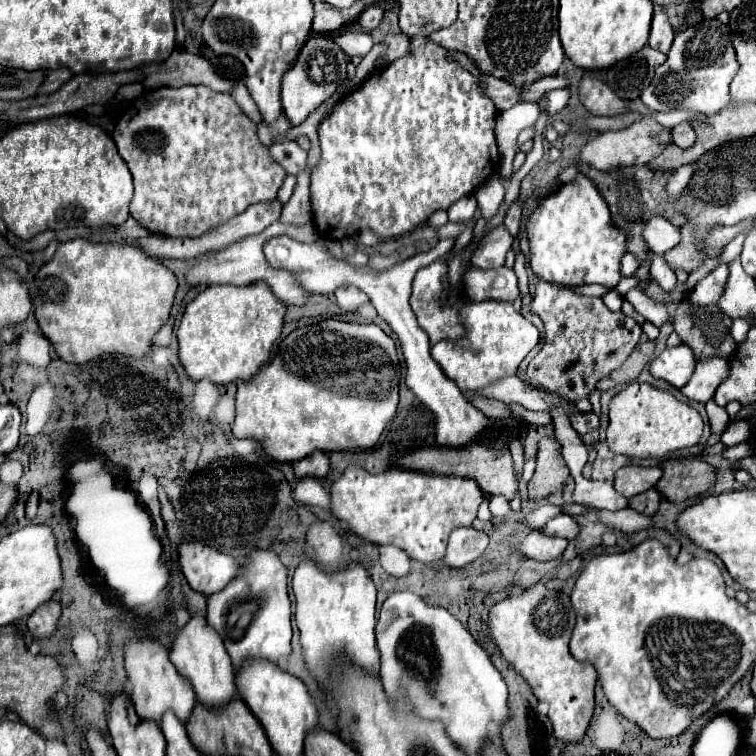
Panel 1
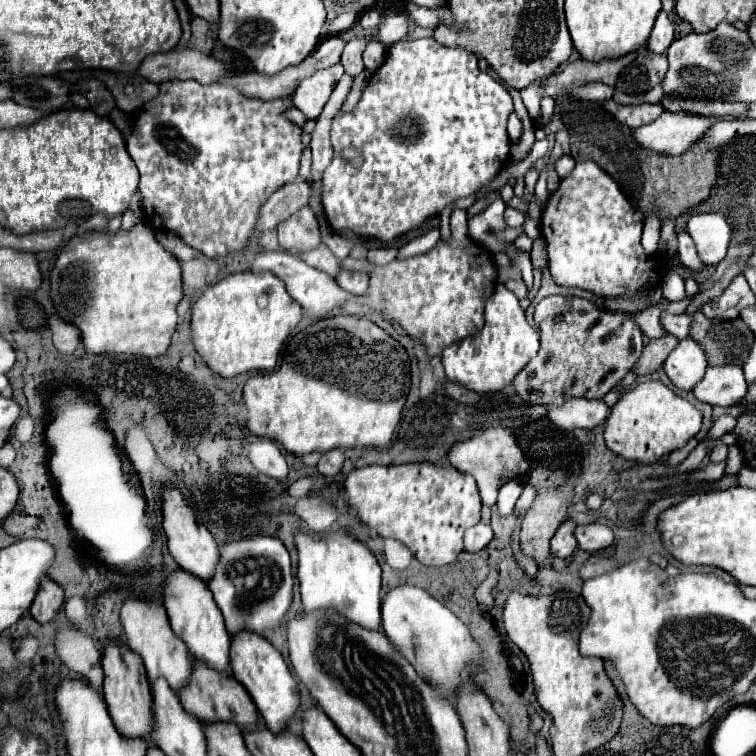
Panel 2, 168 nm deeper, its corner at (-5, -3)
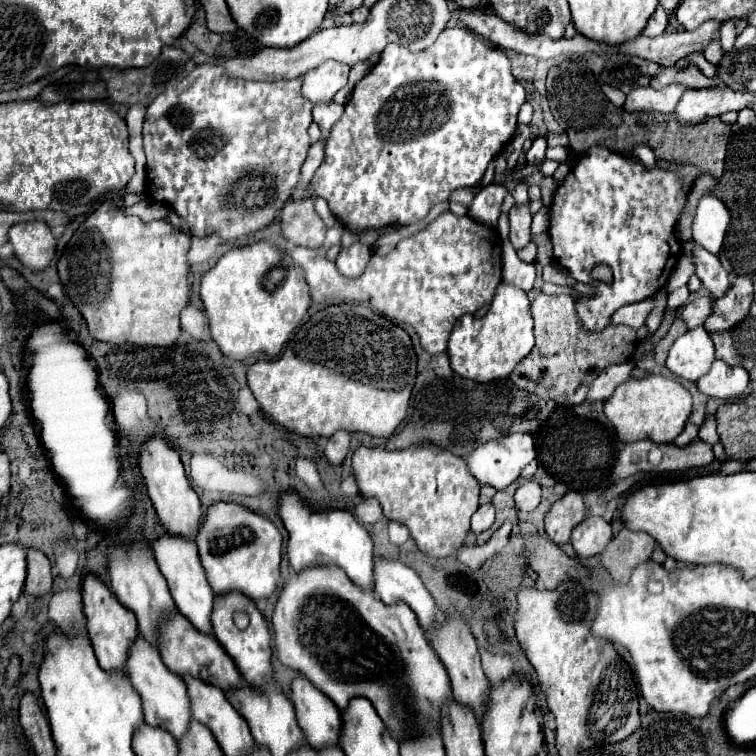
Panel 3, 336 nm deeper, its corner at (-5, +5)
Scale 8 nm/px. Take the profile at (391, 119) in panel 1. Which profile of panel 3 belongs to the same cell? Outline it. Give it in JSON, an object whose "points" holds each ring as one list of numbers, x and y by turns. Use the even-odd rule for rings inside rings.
{"points":[[448,27,440,33,436,43,420,53,412,53,396,43,388,45,380,53,380,61,372,67,372,71,354,87,354,93,350,101,344,105,344,113,338,119,338,123,332,127,328,143,326,143,326,159,322,167,314,173,312,177,312,187,318,197,324,197,332,209,332,213,350,229,350,231,364,231,364,229,382,229,388,225,410,225,422,221,428,211,442,203,448,201,450,193,462,187,474,187,482,177,488,167,488,163,504,149,504,145,512,139,516,131,516,117,520,111,520,105,524,103,524,87,520,81,514,79,510,71,510,59,502,49,496,49,488,45,482,37,474,35,466,27]]}

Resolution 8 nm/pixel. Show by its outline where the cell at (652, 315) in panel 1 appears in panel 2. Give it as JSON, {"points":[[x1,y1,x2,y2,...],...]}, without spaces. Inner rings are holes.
{"points":[[662,311,660,315,660,323,666,329,666,333,672,333,678,339,688,337,688,329,690,329,690,315,672,315,668,311]]}

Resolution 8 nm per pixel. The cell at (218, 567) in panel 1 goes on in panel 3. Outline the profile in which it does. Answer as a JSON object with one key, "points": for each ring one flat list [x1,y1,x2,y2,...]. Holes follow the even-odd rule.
{"points":[[152,435,152,437,146,439,144,445,140,445,138,469,140,469,140,475,146,483,148,497,152,501,164,529,168,533,174,533,174,535,196,539,198,527,202,523,200,499,198,499,198,495,194,493,194,489,190,487,190,483,184,475,180,453,174,447,170,447,160,435]]}

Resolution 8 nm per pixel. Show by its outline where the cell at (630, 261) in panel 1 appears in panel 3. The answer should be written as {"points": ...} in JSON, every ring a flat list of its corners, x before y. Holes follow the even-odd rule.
{"points":[[636,145,634,147,636,149,636,157,648,167,648,169,652,169,652,167,656,167,656,157,654,157,654,151,652,151,652,147,646,147,646,145]]}

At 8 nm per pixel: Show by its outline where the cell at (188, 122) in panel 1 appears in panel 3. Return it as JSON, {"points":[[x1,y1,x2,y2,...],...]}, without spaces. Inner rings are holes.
{"points":[[204,63,204,65,196,67,196,71,192,71,192,75,188,75,180,83,172,85,164,95,158,95,158,99,154,99,146,111,142,135,144,135,144,151,148,157,148,163,146,163,148,197,172,207,174,213,178,213,186,221,186,225,194,237,208,237,212,233,218,233,224,241,234,241,238,237,250,235,250,233,266,227,282,211,282,207,290,199,294,187,298,185,300,167,302,167,308,147,310,147,308,125,312,123,312,107,314,105,308,99,304,99,304,95,302,95,302,79,272,81,272,83,270,81,248,81,248,79,242,81,236,77,228,77,220,67,216,67,212,63]]}

